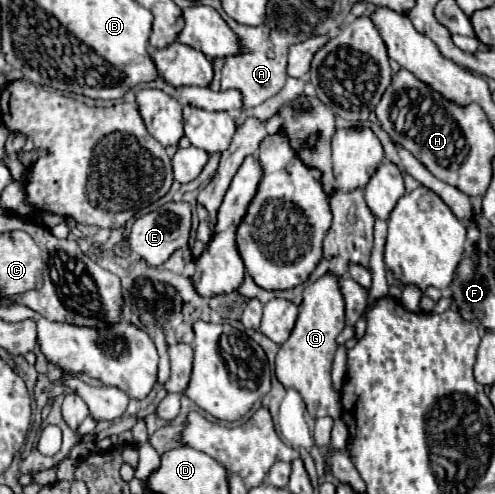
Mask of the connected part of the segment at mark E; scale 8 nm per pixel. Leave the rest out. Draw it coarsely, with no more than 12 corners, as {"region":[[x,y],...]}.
{"region":[[168,202],[138,218],[130,250],[162,266],[188,246],[192,208]]}

